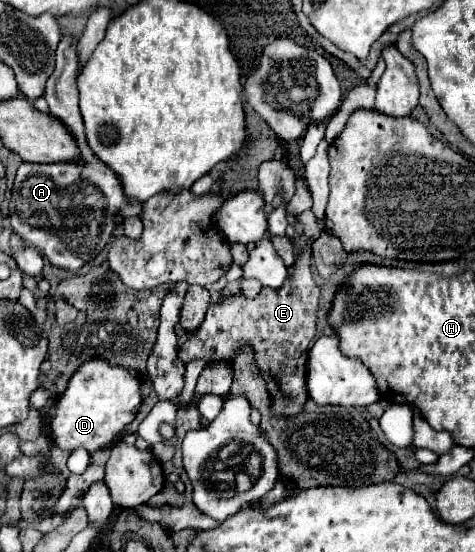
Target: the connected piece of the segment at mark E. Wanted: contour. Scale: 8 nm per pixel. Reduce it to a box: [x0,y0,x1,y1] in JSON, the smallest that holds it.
[179,246,319,416]

